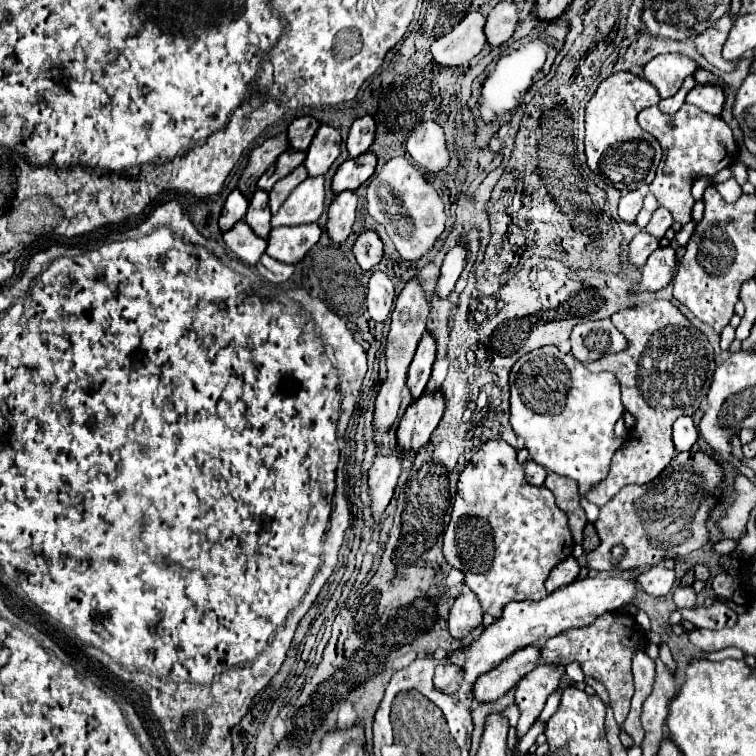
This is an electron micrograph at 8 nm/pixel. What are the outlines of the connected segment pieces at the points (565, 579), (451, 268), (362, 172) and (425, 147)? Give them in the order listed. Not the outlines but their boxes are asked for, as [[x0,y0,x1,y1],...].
[[546,556,580,592],[434,246,468,298],[332,152,376,194],[406,120,450,172]]

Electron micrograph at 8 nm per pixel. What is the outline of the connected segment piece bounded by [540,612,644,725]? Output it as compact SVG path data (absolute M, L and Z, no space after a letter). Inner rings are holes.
M608 612L590 626L572 628L572 630L566 630L564 634L558 634L556 638L550 638L542 646L540 662L544 664L578 662L586 678L600 680L606 686L616 722L622 725L628 716L630 698L634 694L630 668L632 668L632 654L636 654L636 650L644 650L644 630L636 624L634 616L626 612Z

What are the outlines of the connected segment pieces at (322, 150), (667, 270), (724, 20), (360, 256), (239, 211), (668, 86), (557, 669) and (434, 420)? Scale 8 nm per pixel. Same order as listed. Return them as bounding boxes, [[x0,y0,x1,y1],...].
[[304,124,340,176],[640,246,676,290],[694,14,736,72],[352,230,382,270],[220,190,248,232],[644,54,698,98],[516,664,566,738],[396,392,444,458]]

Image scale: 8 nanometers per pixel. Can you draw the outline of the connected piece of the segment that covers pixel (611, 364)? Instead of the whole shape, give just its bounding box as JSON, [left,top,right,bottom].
[586,300,716,506]

